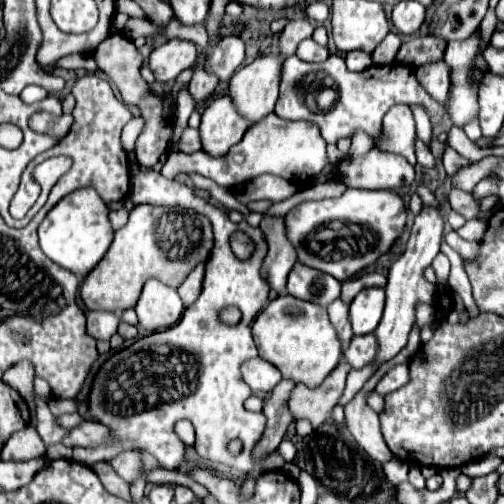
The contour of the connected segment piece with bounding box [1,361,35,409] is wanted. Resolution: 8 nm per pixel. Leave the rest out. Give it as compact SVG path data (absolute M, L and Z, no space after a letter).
M23 361L23 363L15 365L13 369L5 371L1 381L5 385L11 385L29 403L29 407L35 409L35 401L33 401L33 377L35 377L33 365L27 363L27 361Z

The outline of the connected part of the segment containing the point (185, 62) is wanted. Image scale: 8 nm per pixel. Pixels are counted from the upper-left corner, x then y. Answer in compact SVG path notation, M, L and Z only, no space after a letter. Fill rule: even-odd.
M169 39L157 47L149 57L149 67L157 81L173 81L183 69L191 67L197 59L197 45L187 39Z

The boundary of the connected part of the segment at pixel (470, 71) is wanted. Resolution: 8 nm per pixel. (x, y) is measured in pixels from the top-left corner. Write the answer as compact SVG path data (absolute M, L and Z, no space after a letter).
M477 29L473 37L467 37L463 41L451 41L445 51L445 63L451 69L451 89L449 89L449 101L447 101L447 115L453 121L453 125L463 127L471 119L477 119L479 115L479 81L483 79L483 73L489 73L489 69L477 69L475 59L483 55L483 39L481 31Z

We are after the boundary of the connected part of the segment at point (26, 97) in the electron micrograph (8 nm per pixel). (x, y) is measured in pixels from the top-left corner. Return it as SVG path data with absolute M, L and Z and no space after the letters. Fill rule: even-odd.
M29 85L29 87L25 87L21 91L21 99L25 103L35 103L35 101L41 101L45 97L47 97L47 91L43 87L39 87L39 85Z

